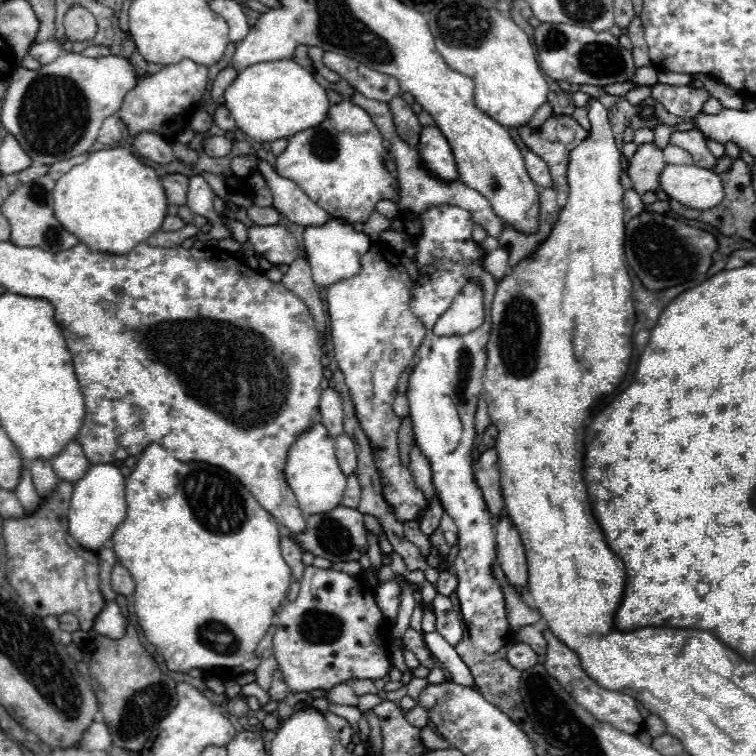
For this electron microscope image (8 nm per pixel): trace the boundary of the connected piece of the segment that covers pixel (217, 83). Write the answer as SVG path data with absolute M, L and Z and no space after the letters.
M226 67L226 69L222 69L222 71L218 73L218 77L214 79L210 95L212 95L212 99L214 99L218 105L224 103L224 91L226 91L226 87L236 79L236 75L238 75L238 71L236 71L234 67Z

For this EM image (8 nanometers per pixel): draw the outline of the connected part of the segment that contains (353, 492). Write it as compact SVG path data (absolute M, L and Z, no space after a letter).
M348 475L348 485L346 485L346 493L344 493L342 503L346 507L358 507L358 503L360 503L360 483L358 483L356 475Z

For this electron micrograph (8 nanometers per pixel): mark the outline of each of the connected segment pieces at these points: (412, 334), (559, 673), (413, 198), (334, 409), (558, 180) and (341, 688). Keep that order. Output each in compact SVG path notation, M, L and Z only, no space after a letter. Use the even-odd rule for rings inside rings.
M372 247L362 257L362 271L328 287L325 299L334 357L350 389L360 427L370 439L374 461L380 471L382 495L402 523L416 519L426 507L426 499L416 487L412 473L400 463L396 443L400 417L392 411L400 373L410 367L408 361L416 355L426 333L422 321L410 311L410 289L412 281L406 279L406 275L400 275L398 269Z
M544 631L544 637L548 641L548 653L546 653L546 671L574 697L574 701L578 705L582 705L588 713L592 713L592 717L596 717L598 721L604 721L604 723L610 723L614 729L618 731L624 731L624 733L640 733L642 729L642 715L636 707L636 699L626 695L626 693L620 693L620 691L608 691L608 689L602 689L594 679L590 679L584 669L580 667L580 659L576 657L576 653L572 649L568 649L562 641L558 641L552 631Z
M358 91L350 97L350 101L352 101L354 105L362 107L362 109L370 115L372 123L378 127L378 131L380 131L380 133L386 137L386 141L388 141L388 151L390 151L390 155L392 155L394 161L396 161L396 181L398 181L398 191L400 191L398 209L400 209L404 215L410 215L410 213L412 213L412 215L418 217L418 215L422 215L428 207L434 207L434 205L456 205L456 207L462 207L462 209L470 211L474 225L480 225L488 235L498 237L498 235L502 233L504 225L502 225L502 221L496 217L496 213L492 211L492 207L490 207L490 203L488 203L486 197L482 197L478 191L466 187L460 179L446 183L446 181L434 177L434 175L422 165L418 151L398 137L388 103L372 101L372 99L364 97L364 95L358 93Z
M328 387L322 391L322 399L320 399L320 415L322 415L322 425L328 429L328 433L332 437L338 437L344 433L342 421L344 421L344 411L342 411L342 403L338 393Z
M552 115L542 129L532 129L528 125L520 127L520 137L528 145L530 151L534 151L538 157L542 157L552 173L554 189L568 193L568 181L566 181L566 167L568 167L568 153L572 147L576 147L582 139L588 137L588 131L582 129L572 117L568 115ZM566 125L574 129L574 141L564 145L556 139L556 127Z
M340 683L336 687L332 687L328 693L326 693L326 699L330 703L338 703L338 705L356 705L358 703L358 695L354 693L354 689L346 683Z

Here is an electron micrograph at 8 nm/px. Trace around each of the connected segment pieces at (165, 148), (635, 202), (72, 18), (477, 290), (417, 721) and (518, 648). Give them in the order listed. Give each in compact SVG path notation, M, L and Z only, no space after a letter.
M140 133L140 135L136 135L134 147L136 147L136 153L140 157L146 157L154 163L166 165L166 163L174 161L172 147L158 133Z
M628 189L624 193L624 213L626 213L626 217L632 219L632 217L640 215L642 211L644 211L644 203L642 203L640 195L634 189Z
M72 5L68 9L64 15L64 27L68 41L88 41L96 35L96 19L82 5Z
M470 281L448 309L448 335L466 335L478 329L482 321L482 287L478 281Z
M416 705L414 709L410 709L410 711L406 713L406 719L408 719L410 725L416 725L416 727L422 729L422 727L426 727L426 723L428 723L428 713L426 713L424 707Z
M514 643L508 653L506 653L506 661L518 669L518 671L524 671L524 669L530 669L534 663L536 663L536 653L532 651L530 645L526 643Z

